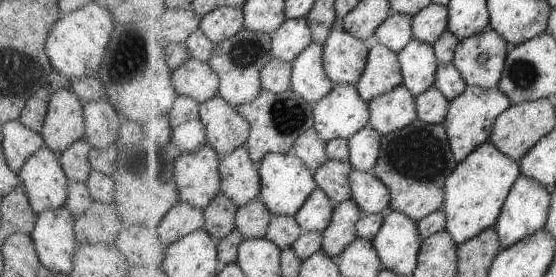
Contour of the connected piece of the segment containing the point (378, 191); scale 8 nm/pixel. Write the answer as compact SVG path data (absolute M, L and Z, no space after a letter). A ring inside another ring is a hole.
M352 170L349 184L353 191L352 199L357 201L366 216L390 211L391 189L376 175L375 170Z

